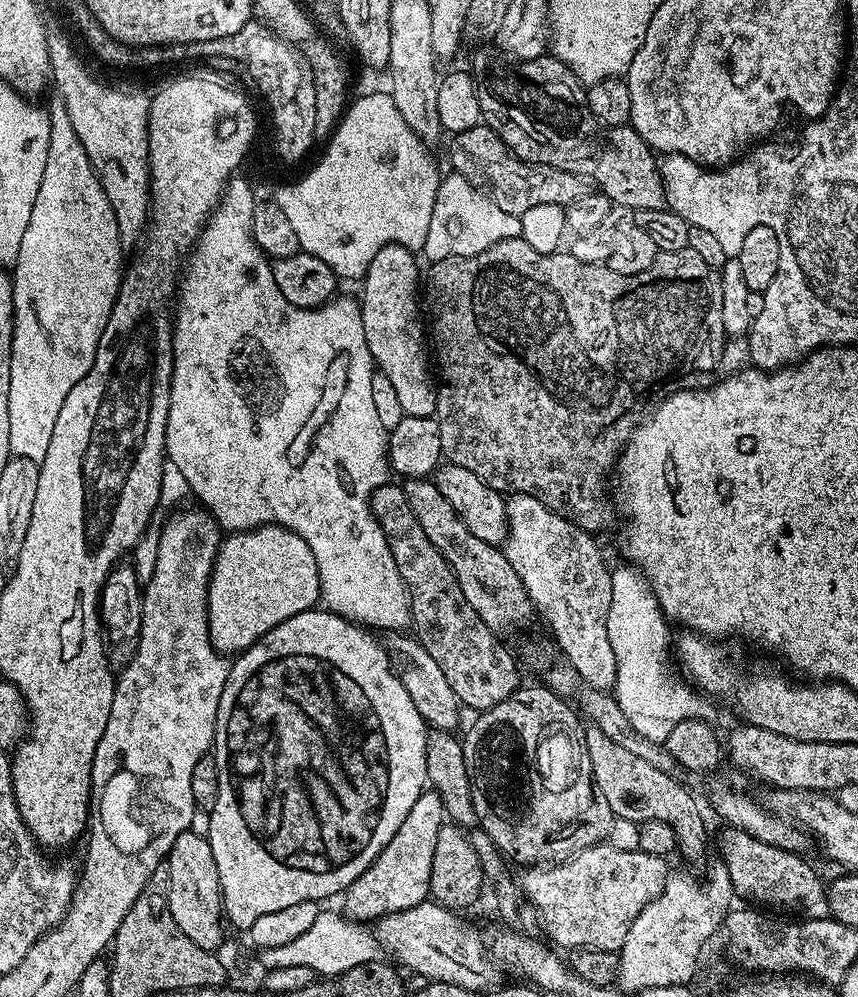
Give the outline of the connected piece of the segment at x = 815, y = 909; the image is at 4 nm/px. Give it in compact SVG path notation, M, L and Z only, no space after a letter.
M728 826L723 830L720 836L720 858L730 875L733 895L737 899L742 898L744 900L741 901L780 912L798 910L797 915L808 920L829 917L827 887L803 855L770 846L739 828Z

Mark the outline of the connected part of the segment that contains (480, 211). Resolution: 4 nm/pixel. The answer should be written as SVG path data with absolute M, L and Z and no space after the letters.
M457 174L445 175L434 198L434 214L430 214L430 230L426 230L426 242L422 255L428 262L455 256L473 256L490 250L494 242L520 236L520 217L500 210L491 197Z

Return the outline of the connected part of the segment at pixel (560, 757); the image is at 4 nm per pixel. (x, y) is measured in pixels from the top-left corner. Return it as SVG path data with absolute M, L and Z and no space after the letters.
M521 686L516 689L506 702L498 702L498 706L486 709L475 717L477 720L468 728L468 733L462 736L462 743L465 754L466 770L469 774L470 790L472 791L473 808L477 812L479 827L483 829L493 843L496 844L500 852L509 861L517 860L524 866L551 866L562 864L572 856L577 856L580 852L594 845L607 841L610 822L614 819L610 806L606 806L606 798L596 790L594 774L590 766L590 754L586 754L586 738L584 737L585 725L578 715L577 709L559 692L548 686L542 688L527 688Z

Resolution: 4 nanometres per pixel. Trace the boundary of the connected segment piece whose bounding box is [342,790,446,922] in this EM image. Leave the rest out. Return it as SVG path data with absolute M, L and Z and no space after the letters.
M425 790L414 802L406 822L398 826L398 834L386 842L386 846L374 858L374 862L358 879L344 889L343 913L357 922L376 922L383 916L408 910L430 896L430 866L434 866L434 845L438 842L438 830L446 822L442 798L435 790Z

